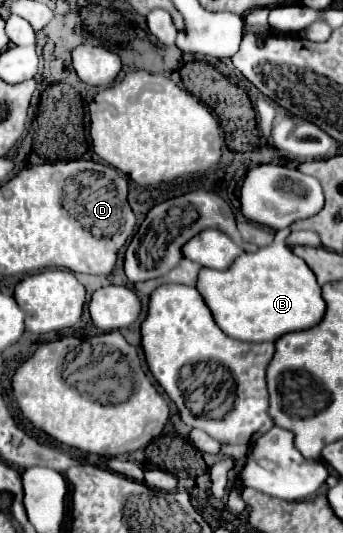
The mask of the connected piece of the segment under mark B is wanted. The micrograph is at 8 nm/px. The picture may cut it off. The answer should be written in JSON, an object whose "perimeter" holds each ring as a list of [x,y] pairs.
{"perimeter":[[[289,230],[275,234],[275,240],[251,254],[241,254],[227,270],[201,268],[197,290],[211,310],[215,322],[231,338],[245,342],[275,342],[279,336],[315,326],[325,314],[325,300],[313,270],[285,246]]]}

